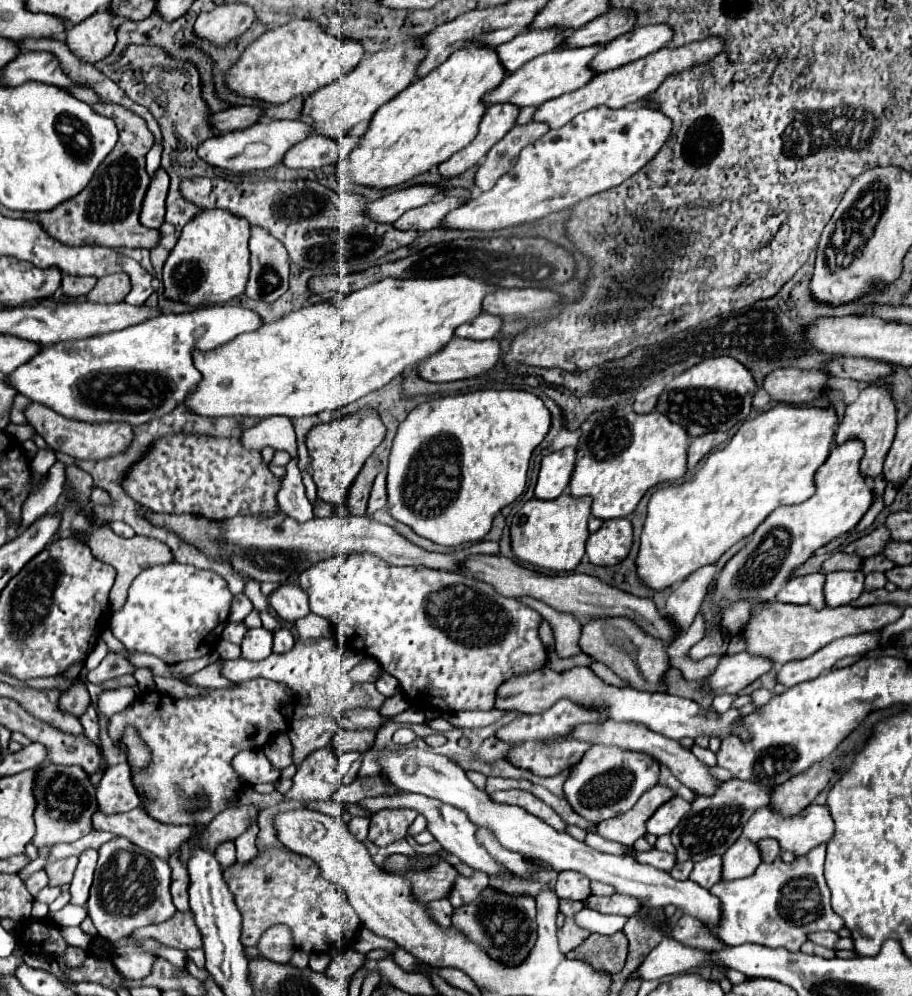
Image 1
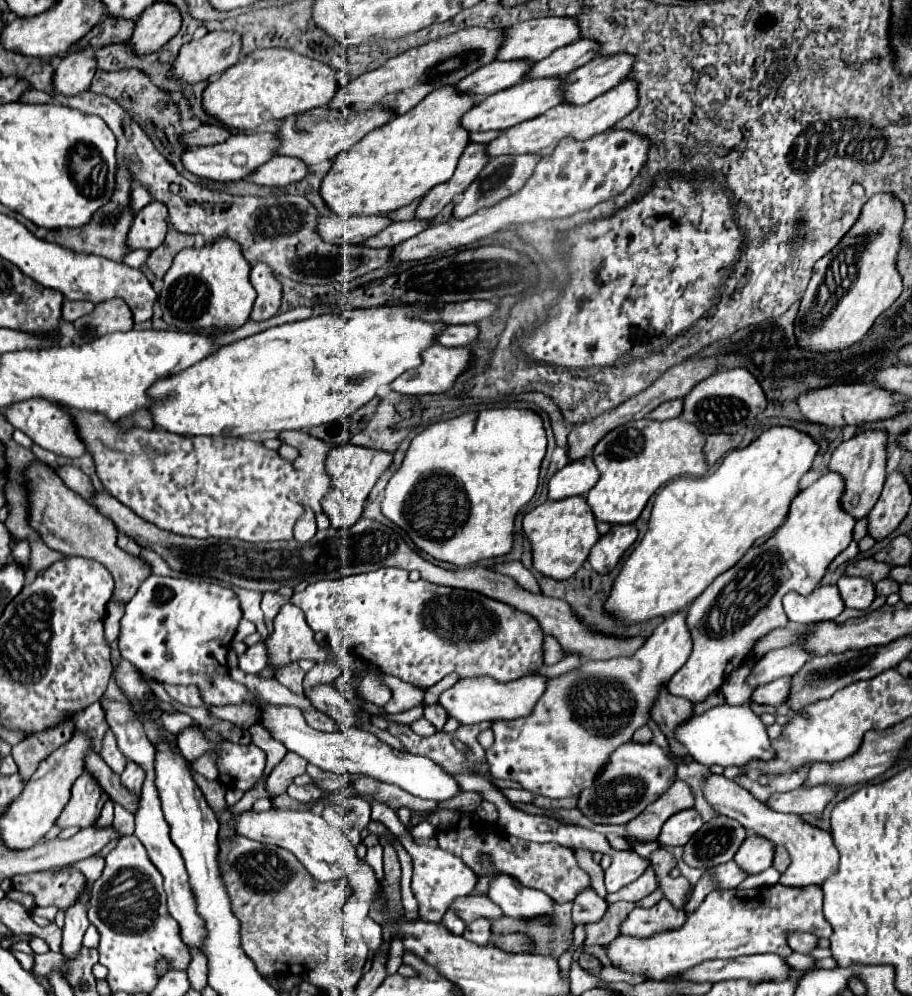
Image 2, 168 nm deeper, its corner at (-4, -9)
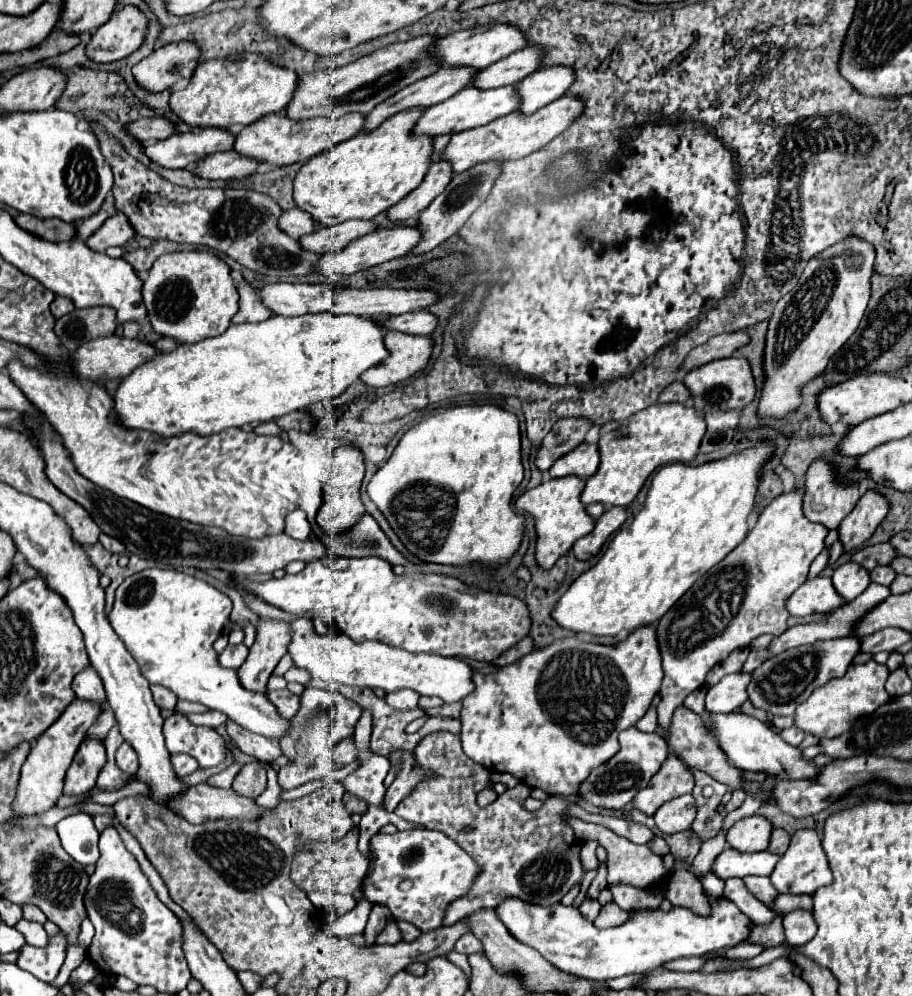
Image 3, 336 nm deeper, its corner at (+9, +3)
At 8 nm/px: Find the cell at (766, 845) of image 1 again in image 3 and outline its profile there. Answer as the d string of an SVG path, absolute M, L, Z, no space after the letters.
M773 829L771 833L771 843L767 851L773 851L775 855L783 855L791 843L791 835L785 829Z

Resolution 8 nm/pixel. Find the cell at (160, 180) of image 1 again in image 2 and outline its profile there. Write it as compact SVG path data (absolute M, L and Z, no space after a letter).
M150 201L136 213L128 233L132 249L156 249L162 245L168 231L168 209L164 203Z

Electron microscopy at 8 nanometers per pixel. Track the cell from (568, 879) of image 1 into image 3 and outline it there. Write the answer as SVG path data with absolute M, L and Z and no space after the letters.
M585 899L585 901L581 903L581 907L579 907L581 915L583 915L587 921L591 921L591 923L593 923L593 919L599 915L599 909L601 909L599 901L593 901L593 899Z

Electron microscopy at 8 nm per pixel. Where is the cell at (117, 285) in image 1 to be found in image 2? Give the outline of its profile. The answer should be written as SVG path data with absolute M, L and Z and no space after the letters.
M114 297L114 299L98 303L92 313L76 319L74 327L76 327L76 335L72 343L82 345L106 333L130 331L134 327L134 321L132 321L132 311L124 303L124 299Z

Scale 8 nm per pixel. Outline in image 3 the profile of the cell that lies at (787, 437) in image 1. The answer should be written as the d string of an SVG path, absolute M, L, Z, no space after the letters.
M757 443L739 455L729 455L727 459L711 461L699 467L689 467L683 463L661 467L651 481L645 509L635 517L633 525L627 531L619 531L609 541L603 557L571 583L565 595L553 607L551 617L557 621L557 625L573 633L617 637L657 623L701 575L723 561L745 539L747 517L757 495L759 469L771 457L771 453L771 443Z

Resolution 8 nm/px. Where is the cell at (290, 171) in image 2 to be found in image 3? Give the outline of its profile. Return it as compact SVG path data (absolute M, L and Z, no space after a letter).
M235 151L211 153L189 167L189 171L201 179L243 179L255 173L259 163L237 155Z

